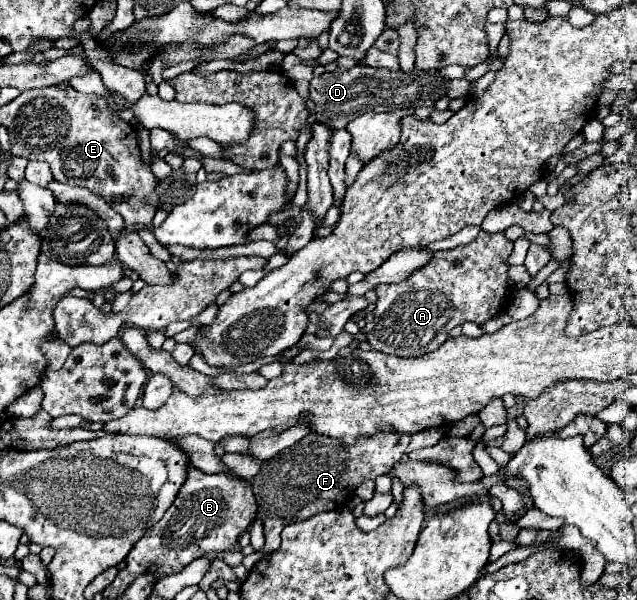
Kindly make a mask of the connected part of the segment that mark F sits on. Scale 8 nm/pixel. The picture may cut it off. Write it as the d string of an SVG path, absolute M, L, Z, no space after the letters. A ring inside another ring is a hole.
M309 434L289 450L277 454L277 458L267 460L253 480L253 494L257 500L257 518L265 528L265 554L281 544L281 530L297 520L311 518L319 512L345 508L345 504L355 496L355 488L365 480L375 480L379 474L389 474L393 464L401 460L411 434L377 434L373 438L361 438L355 446L345 444L339 438Z

